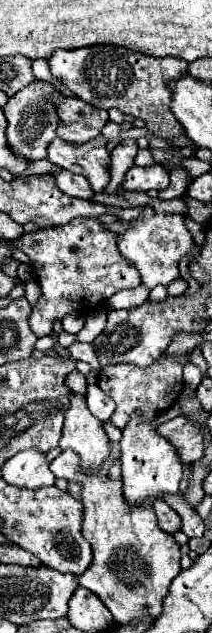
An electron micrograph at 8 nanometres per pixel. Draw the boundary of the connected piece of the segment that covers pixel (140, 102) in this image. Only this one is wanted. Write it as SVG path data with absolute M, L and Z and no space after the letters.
M86 46L80 50L58 50L48 60L50 72L60 80L76 98L96 106L96 108L118 108L124 114L146 120L148 130L154 136L170 138L180 136L182 126L170 110L172 90L170 82L188 74L188 64L180 58L154 58L140 52L128 52L120 46Z

